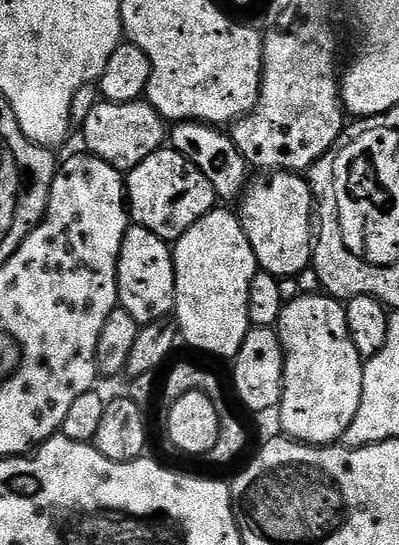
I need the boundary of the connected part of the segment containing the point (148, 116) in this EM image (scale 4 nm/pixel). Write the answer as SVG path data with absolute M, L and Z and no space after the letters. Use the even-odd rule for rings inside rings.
M101 100L99 104L84 117L84 145L91 156L110 163L110 167L127 171L138 167L142 159L154 155L165 144L166 122L147 100L126 103Z

